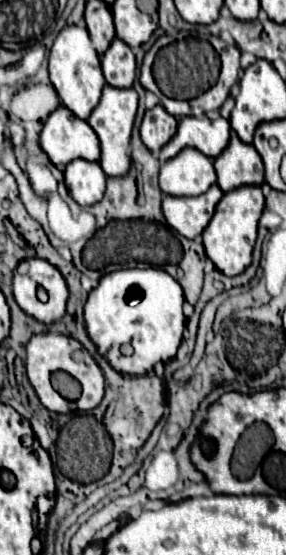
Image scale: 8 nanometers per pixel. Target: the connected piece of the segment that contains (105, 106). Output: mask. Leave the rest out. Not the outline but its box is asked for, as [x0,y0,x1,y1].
[88,84,138,176]

